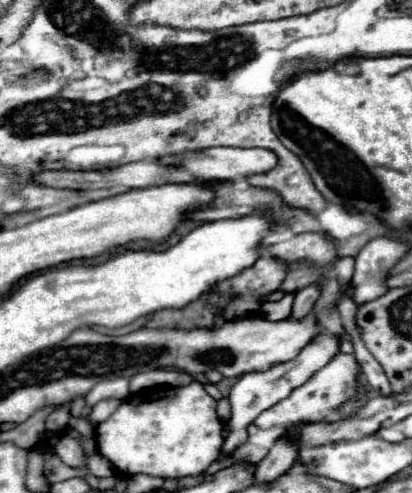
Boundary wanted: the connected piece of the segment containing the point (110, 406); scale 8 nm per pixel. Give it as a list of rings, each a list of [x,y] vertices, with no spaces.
[[[104,400],[104,402],[98,402],[98,404],[92,408],[88,420],[94,422],[94,424],[100,424],[102,420],[108,420],[110,414],[118,408],[120,402],[122,402],[122,400]]]

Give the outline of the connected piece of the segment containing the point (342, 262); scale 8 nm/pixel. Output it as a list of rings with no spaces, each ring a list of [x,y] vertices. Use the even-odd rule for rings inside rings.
[[[338,258],[334,270],[336,270],[336,274],[338,274],[340,286],[346,284],[346,282],[350,282],[352,272],[354,272],[354,258]]]

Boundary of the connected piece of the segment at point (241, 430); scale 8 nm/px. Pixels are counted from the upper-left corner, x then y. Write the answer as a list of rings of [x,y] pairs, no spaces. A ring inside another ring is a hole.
[[[324,336],[320,344],[308,344],[306,348],[302,348],[302,352],[294,360],[276,364],[266,372],[252,372],[252,374],[244,374],[242,378],[238,378],[238,382],[232,386],[232,392],[228,396],[228,400],[232,404],[232,418],[230,418],[230,434],[224,440],[222,454],[234,452],[240,444],[244,444],[248,440],[246,426],[252,424],[260,412],[264,412],[266,408],[272,408],[274,404],[278,404],[280,400],[290,396],[290,392],[294,388],[298,388],[306,380],[310,380],[310,376],[314,372],[318,372],[320,368],[324,368],[336,354],[338,354],[338,340]]]

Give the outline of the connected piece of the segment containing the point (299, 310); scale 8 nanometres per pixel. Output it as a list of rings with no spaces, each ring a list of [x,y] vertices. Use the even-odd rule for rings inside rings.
[[[318,284],[308,286],[308,288],[304,288],[304,290],[300,290],[300,292],[296,294],[294,306],[292,306],[292,316],[294,316],[294,320],[302,320],[302,318],[306,318],[306,316],[312,312],[312,306],[314,306],[314,302],[318,300],[318,294],[320,294]]]

